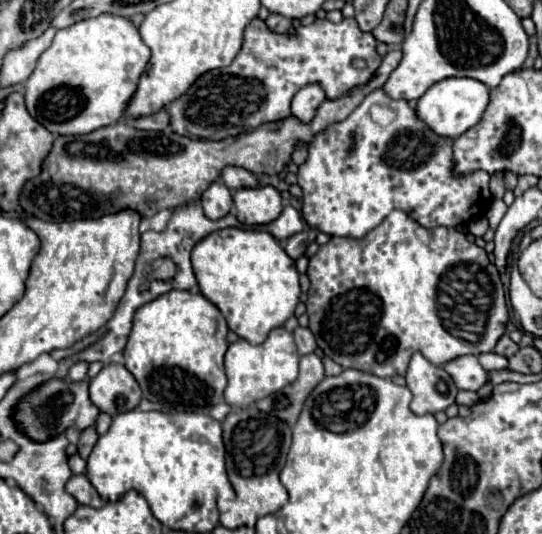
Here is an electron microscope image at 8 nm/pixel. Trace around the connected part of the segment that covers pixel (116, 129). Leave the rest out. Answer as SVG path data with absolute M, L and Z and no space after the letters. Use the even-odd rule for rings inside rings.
M390 49L376 75L366 85L352 89L348 95L336 101L324 99L310 123L290 115L284 121L264 123L248 133L226 137L224 141L188 139L176 135L172 129L140 131L124 123L108 125L88 135L58 135L48 157L42 161L40 175L26 181L20 193L20 207L28 215L50 223L100 217L120 209L136 209L146 219L162 209L180 207L190 199L200 197L204 189L208 189L208 185L220 177L220 171L226 165L244 167L254 175L278 175L282 167L290 163L296 141L304 141L308 145L316 133L348 117L348 113L352 113L352 109L360 105L370 91L386 83L400 59L402 51Z

